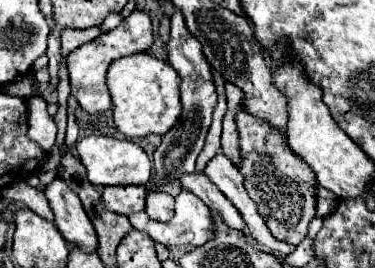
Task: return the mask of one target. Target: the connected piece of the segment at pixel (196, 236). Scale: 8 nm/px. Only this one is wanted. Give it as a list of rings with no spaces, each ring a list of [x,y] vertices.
[[[188,190],[176,196],[176,214],[168,222],[156,222],[146,216],[146,212],[138,212],[130,216],[130,222],[136,230],[150,234],[154,242],[166,246],[202,246],[212,236],[212,218],[210,210],[198,196],[190,196]]]

